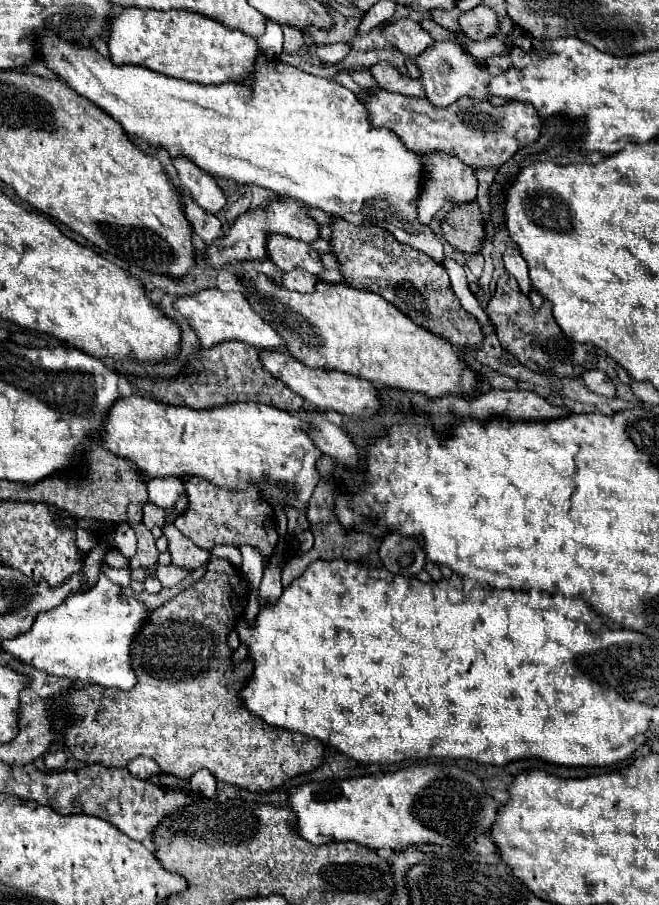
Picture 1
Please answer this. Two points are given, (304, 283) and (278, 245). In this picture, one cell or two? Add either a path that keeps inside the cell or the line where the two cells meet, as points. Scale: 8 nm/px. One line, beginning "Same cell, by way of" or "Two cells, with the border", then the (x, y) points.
Two cells, with the border (282, 273), (294, 271), (295, 268), (303, 268), (304, 271), (310, 272), (311, 274), (317, 276)

